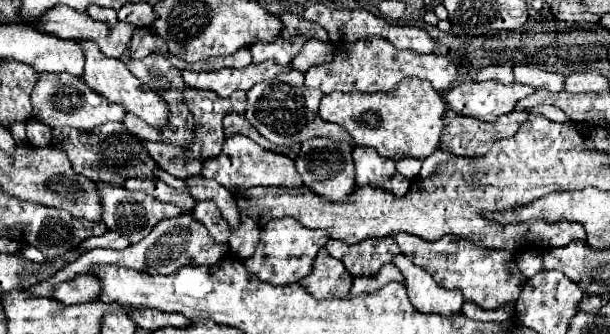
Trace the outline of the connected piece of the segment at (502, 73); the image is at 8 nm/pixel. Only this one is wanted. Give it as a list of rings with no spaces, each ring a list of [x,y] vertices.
[[[495,65],[479,69],[475,75],[475,81],[499,81],[499,83],[513,83],[513,71],[509,65]]]

